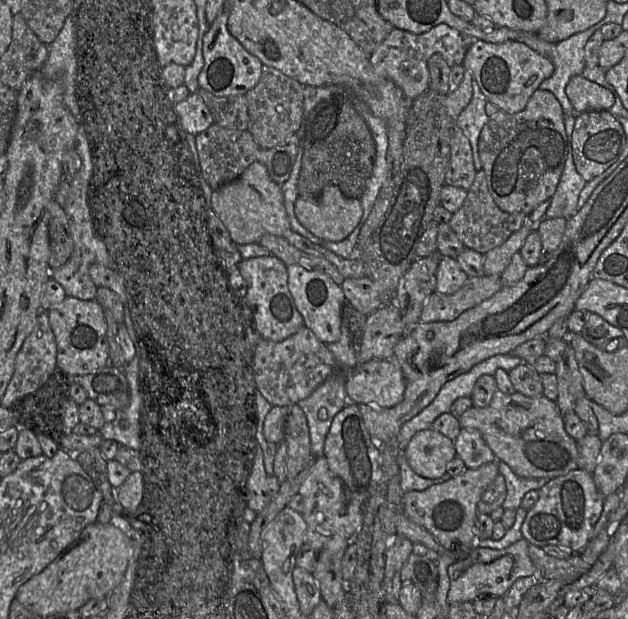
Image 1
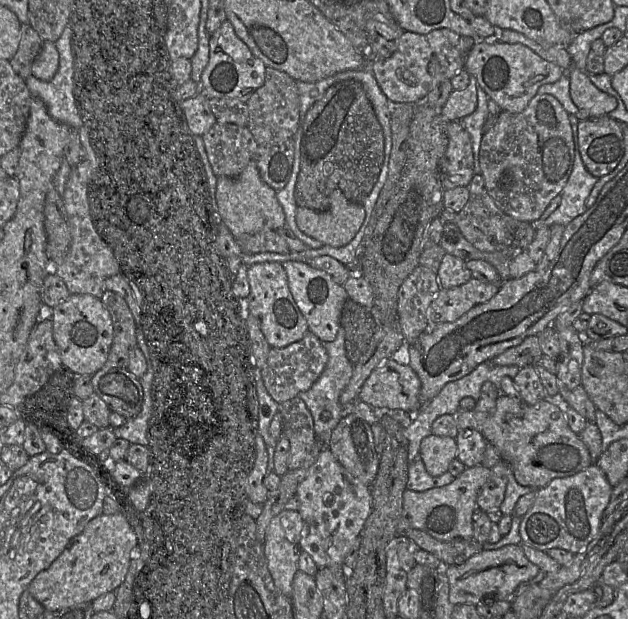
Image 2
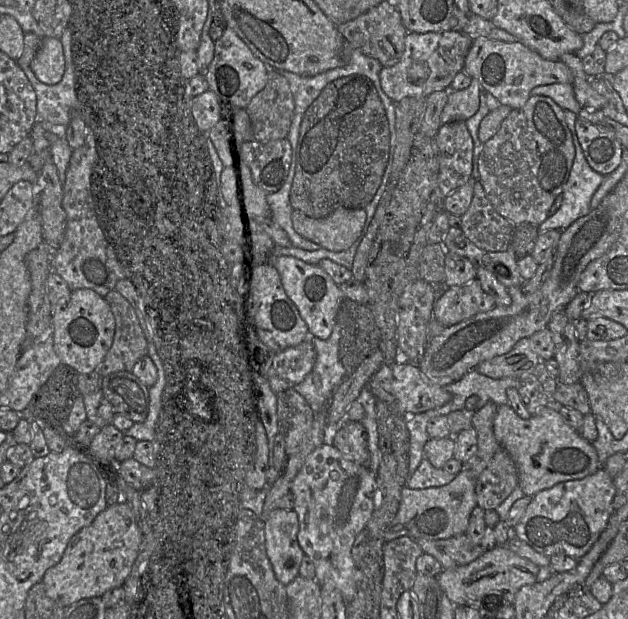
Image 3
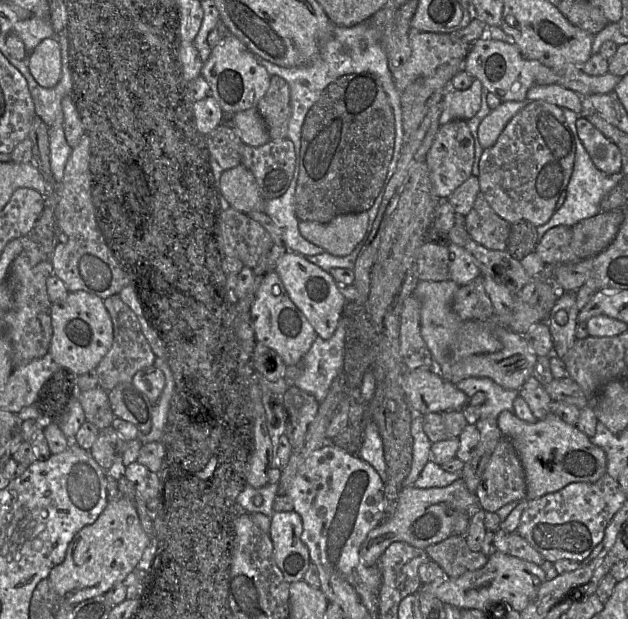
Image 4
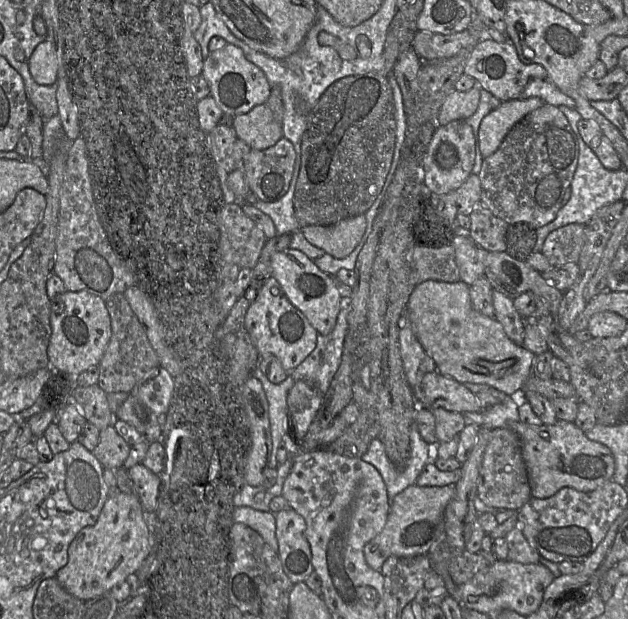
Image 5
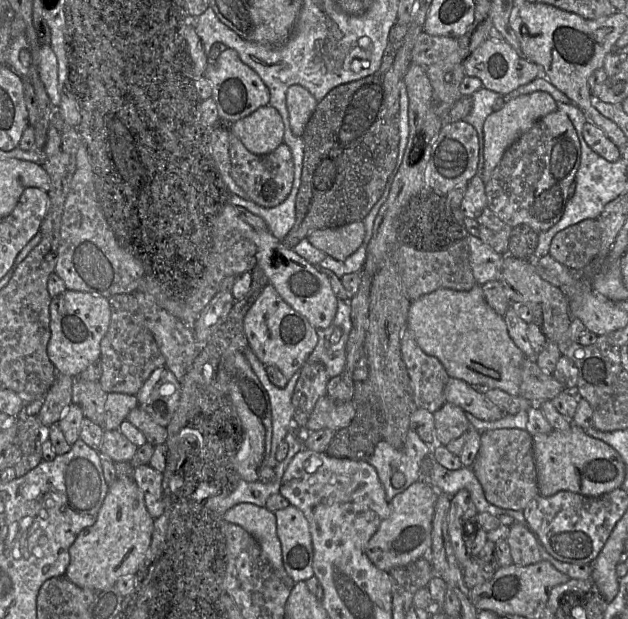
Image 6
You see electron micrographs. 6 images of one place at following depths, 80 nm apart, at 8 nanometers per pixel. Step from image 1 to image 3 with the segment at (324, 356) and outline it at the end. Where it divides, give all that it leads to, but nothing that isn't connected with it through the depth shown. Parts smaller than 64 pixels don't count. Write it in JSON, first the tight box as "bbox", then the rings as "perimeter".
{"bbox":[267,337,316,394],"perimeter":[[[311,337],[298,344],[276,352],[267,379],[275,394],[294,388],[311,372],[316,353]]]}

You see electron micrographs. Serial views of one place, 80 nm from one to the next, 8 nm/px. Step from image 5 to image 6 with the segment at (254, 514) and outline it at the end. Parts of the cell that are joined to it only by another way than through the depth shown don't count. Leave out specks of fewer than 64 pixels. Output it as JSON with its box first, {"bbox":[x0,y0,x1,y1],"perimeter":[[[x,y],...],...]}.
{"bbox":[223,503,296,587],"perimeter":[[[240,503],[228,509],[223,514],[223,520],[236,524],[251,534],[257,540],[266,559],[284,583],[292,587],[296,584],[289,577],[283,565],[275,512],[254,504]]]}

